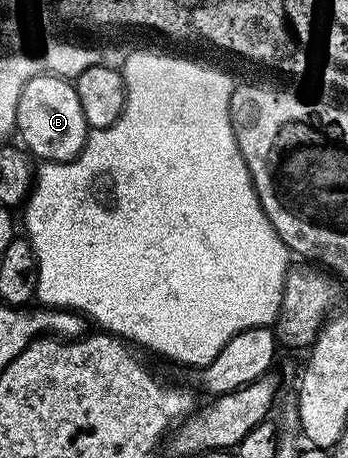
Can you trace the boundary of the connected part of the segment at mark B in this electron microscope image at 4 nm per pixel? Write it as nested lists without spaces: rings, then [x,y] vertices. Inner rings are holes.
[[[41,74],[28,84],[24,84],[24,92],[20,92],[20,100],[16,104],[16,134],[19,134],[21,145],[35,159],[42,162],[70,162],[86,146],[88,127],[84,120],[84,112],[80,109],[80,98],[76,96],[73,81],[57,78],[51,74]]]

